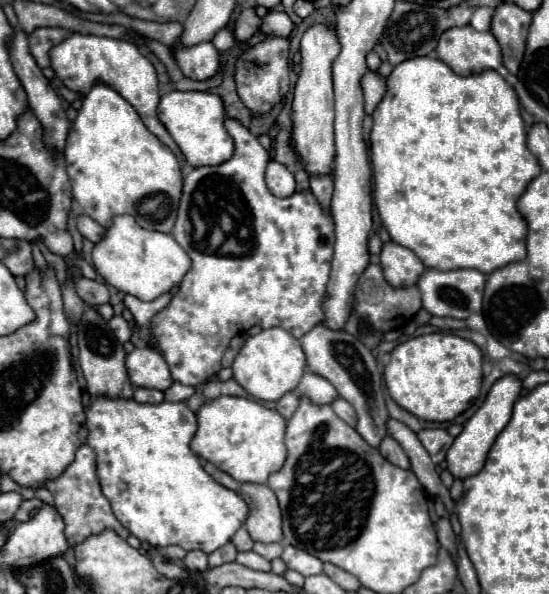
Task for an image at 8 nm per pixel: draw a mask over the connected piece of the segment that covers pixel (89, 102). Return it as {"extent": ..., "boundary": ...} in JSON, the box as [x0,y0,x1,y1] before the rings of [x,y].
{"extent":[66,84,182,234],"boundary":[[[98,84],[82,102],[82,108],[72,124],[66,140],[66,170],[72,184],[72,196],[80,210],[94,218],[100,226],[108,228],[118,214],[130,214],[146,230],[158,230],[170,234],[176,222],[176,210],[182,194],[182,172],[174,152],[164,146],[140,120],[138,112],[112,88]]]}

